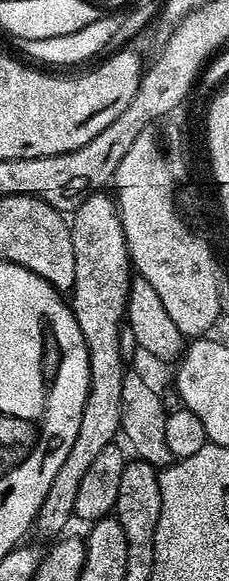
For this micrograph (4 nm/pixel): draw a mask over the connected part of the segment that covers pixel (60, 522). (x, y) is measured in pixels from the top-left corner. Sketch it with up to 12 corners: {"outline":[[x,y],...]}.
{"outline":[[118,204],[73,212],[72,306],[88,349],[80,430],[40,505],[61,536],[84,472],[120,435],[118,329],[132,278]]}

